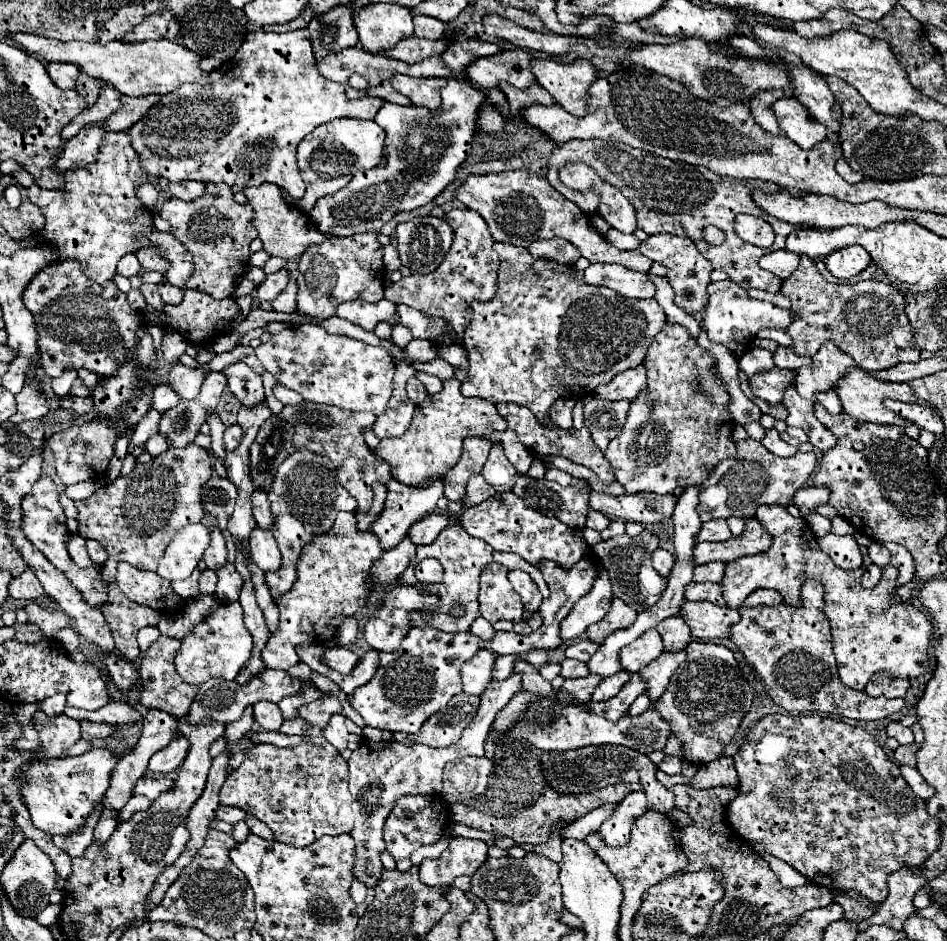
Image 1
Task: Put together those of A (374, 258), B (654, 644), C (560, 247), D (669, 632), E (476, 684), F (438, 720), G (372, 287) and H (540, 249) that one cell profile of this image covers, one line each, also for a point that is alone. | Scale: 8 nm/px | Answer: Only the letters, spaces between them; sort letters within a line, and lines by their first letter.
A G
B
C H
D
E
F

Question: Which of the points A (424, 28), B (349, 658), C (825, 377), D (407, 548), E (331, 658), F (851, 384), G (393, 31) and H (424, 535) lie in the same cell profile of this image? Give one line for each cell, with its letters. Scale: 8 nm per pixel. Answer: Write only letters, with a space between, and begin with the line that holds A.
A
B E
C
D
F
G
H

